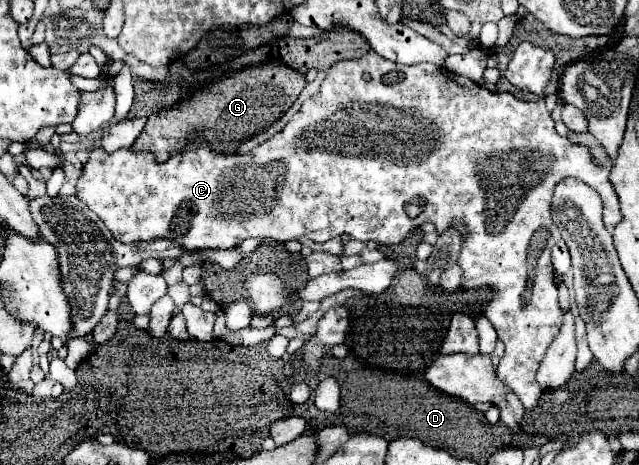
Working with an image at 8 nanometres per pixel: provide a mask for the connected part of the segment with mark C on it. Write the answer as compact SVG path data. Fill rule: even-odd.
M369 50L357 60L343 60L337 62L329 74L325 76L321 90L303 102L301 110L287 122L287 126L277 132L273 138L263 142L261 146L253 148L247 154L217 154L213 152L201 138L195 138L191 148L185 152L173 154L163 164L155 162L155 156L151 152L135 154L131 150L119 150L119 152L103 152L103 148L95 148L89 154L89 160L83 166L83 172L77 180L77 196L105 222L105 226L113 232L113 236L121 242L135 242L135 240L157 240L157 238L171 238L185 250L199 250L199 248L233 248L245 238L273 238L277 242L297 240L299 236L307 236L313 242L327 242L335 236L349 234L355 240L369 242L375 240L377 244L397 244L399 236L401 240L409 234L411 228L421 226L425 222L433 222L437 232L445 232L449 228L455 228L461 238L461 254L459 254L459 266L463 268L461 284L463 288L491 288L493 300L485 306L485 312L489 312L489 320L497 330L499 340L505 344L505 354L497 366L497 378L509 386L509 390L521 400L525 410L531 410L537 406L543 390L535 380L535 372L545 356L545 350L553 342L553 338L559 334L561 322L563 322L563 310L559 306L559 294L557 284L553 276L553 264L551 264L551 248L561 240L561 234L557 226L551 220L551 198L557 182L565 178L579 178L585 184L589 184L593 190L599 192L603 202L603 222L605 226L613 228L621 222L621 210L617 202L617 194L613 190L613 184L609 182L609 172L613 166L613 158L607 158L605 164L599 164L589 146L573 144L569 138L563 138L555 132L555 120L551 118L546 108L545 99L539 98L537 102L523 102L507 92L491 92L479 84L475 84L469 78L457 76L453 72L447 72L445 68L433 66L433 64L417 64L417 66L399 66L391 60L381 58L375 54L375 50ZM363 72L373 72L373 80L365 82ZM391 134L399 134L399 142L391 142ZM531 294L545 294L543 302L531 302Z

